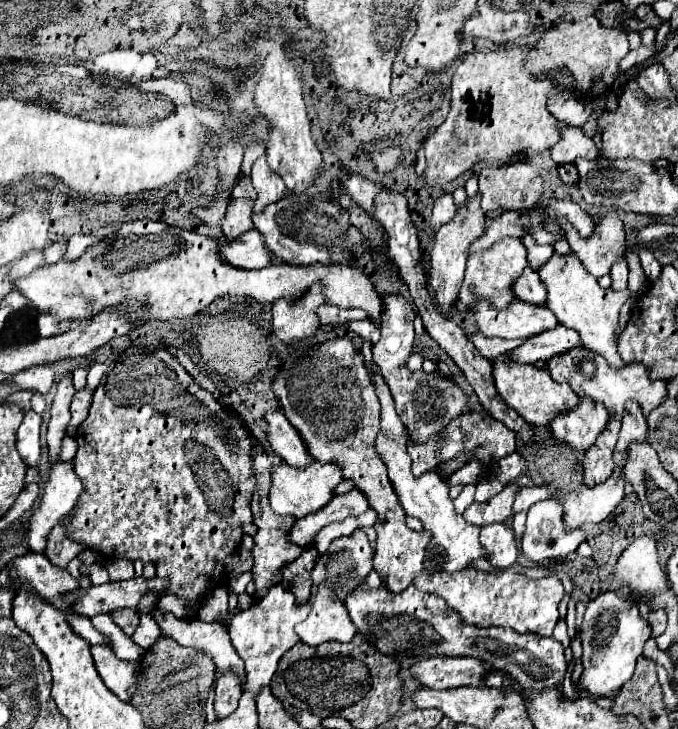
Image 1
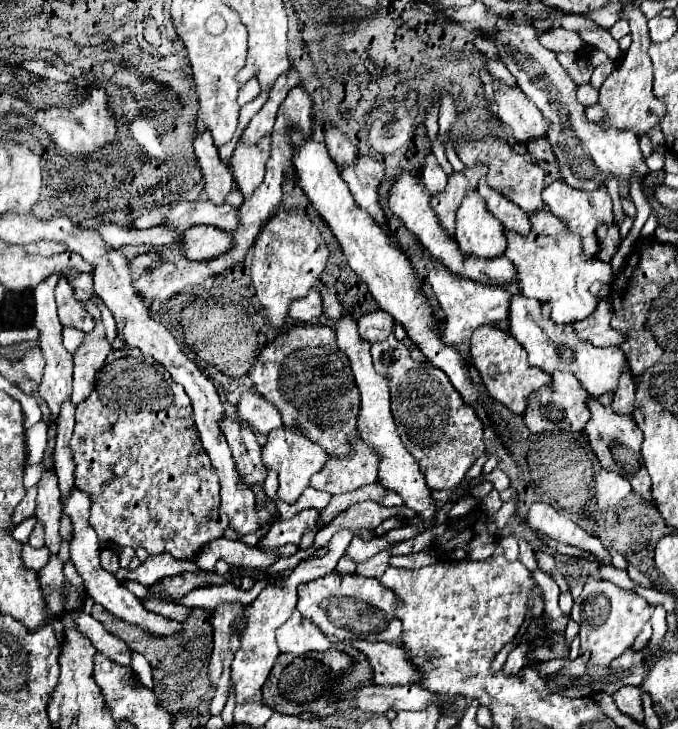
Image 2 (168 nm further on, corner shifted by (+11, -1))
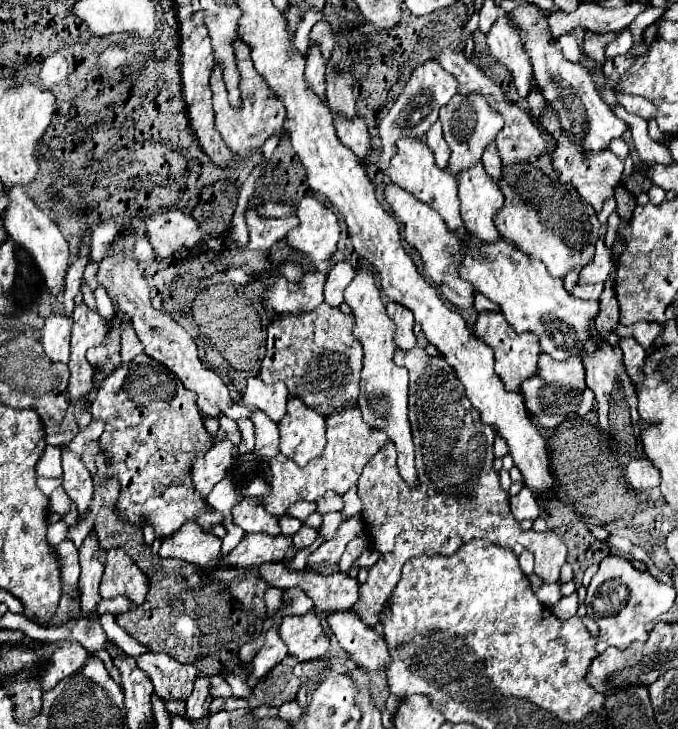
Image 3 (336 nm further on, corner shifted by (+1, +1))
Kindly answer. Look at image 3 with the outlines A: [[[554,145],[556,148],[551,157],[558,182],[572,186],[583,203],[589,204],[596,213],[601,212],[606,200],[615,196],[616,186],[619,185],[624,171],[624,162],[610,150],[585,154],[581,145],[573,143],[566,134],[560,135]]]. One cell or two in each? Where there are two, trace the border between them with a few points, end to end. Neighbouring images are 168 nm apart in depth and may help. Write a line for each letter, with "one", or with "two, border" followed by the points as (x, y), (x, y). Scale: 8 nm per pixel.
A: one

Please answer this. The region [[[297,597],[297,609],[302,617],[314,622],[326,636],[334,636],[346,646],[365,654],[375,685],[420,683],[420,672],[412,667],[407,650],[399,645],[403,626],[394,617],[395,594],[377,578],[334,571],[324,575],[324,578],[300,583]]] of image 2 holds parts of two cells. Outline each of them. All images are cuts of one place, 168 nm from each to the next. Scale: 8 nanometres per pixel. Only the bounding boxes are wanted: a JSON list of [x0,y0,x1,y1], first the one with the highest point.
[[297,571,403,642],[343,638,420,685]]

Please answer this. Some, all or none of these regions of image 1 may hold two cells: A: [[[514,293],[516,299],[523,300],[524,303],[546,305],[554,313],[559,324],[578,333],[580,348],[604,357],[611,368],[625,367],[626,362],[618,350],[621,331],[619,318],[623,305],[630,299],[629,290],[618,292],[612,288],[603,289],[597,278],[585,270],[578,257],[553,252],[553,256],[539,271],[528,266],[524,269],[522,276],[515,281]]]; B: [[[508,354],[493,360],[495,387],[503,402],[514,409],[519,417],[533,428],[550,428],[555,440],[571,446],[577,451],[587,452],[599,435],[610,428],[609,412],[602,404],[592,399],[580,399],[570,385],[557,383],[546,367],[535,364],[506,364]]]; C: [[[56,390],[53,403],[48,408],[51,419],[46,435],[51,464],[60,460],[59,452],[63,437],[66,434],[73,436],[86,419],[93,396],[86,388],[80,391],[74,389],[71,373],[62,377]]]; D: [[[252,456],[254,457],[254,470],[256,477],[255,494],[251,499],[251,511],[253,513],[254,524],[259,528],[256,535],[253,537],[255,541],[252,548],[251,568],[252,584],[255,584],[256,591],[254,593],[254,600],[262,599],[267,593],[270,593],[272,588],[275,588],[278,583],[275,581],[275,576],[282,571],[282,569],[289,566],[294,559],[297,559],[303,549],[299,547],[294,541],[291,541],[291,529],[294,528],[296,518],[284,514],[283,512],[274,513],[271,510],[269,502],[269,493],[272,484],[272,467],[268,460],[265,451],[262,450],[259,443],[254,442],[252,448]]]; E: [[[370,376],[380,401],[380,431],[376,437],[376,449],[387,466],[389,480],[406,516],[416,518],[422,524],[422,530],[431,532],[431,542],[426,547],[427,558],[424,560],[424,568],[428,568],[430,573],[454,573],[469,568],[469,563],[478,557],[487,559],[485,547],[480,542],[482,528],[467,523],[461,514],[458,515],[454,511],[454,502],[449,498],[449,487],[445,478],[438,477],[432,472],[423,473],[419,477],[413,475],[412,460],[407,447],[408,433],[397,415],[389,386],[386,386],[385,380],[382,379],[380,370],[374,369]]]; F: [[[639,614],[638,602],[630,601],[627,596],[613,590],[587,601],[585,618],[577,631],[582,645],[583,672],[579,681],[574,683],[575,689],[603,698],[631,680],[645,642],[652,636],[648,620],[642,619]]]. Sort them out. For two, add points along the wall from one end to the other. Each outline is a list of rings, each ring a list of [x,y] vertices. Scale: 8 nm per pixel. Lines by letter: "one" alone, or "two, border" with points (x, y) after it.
A: two, border (538, 271), (537, 274), (546, 289), (546, 304)
B: two, border (580, 399), (572, 410), (557, 416), (550, 423), (550, 427)
C: two, border (76, 391), (72, 396), (69, 406), (70, 417), (65, 428), (66, 433)
D: one
E: one
F: one

